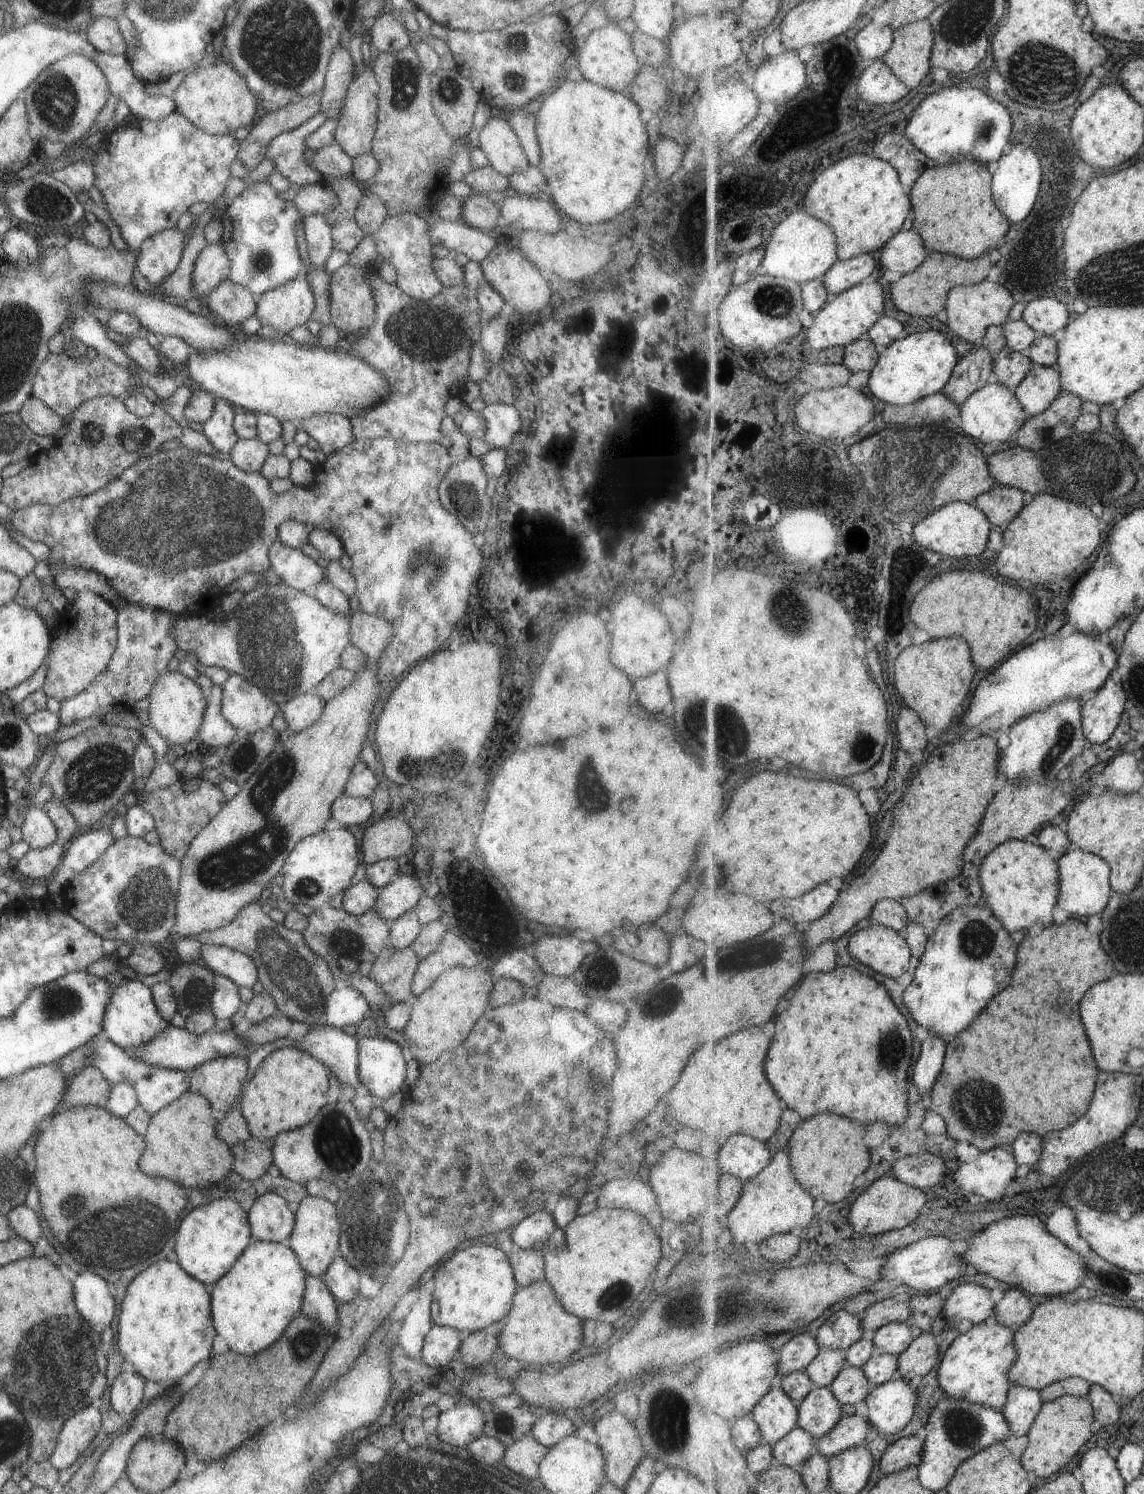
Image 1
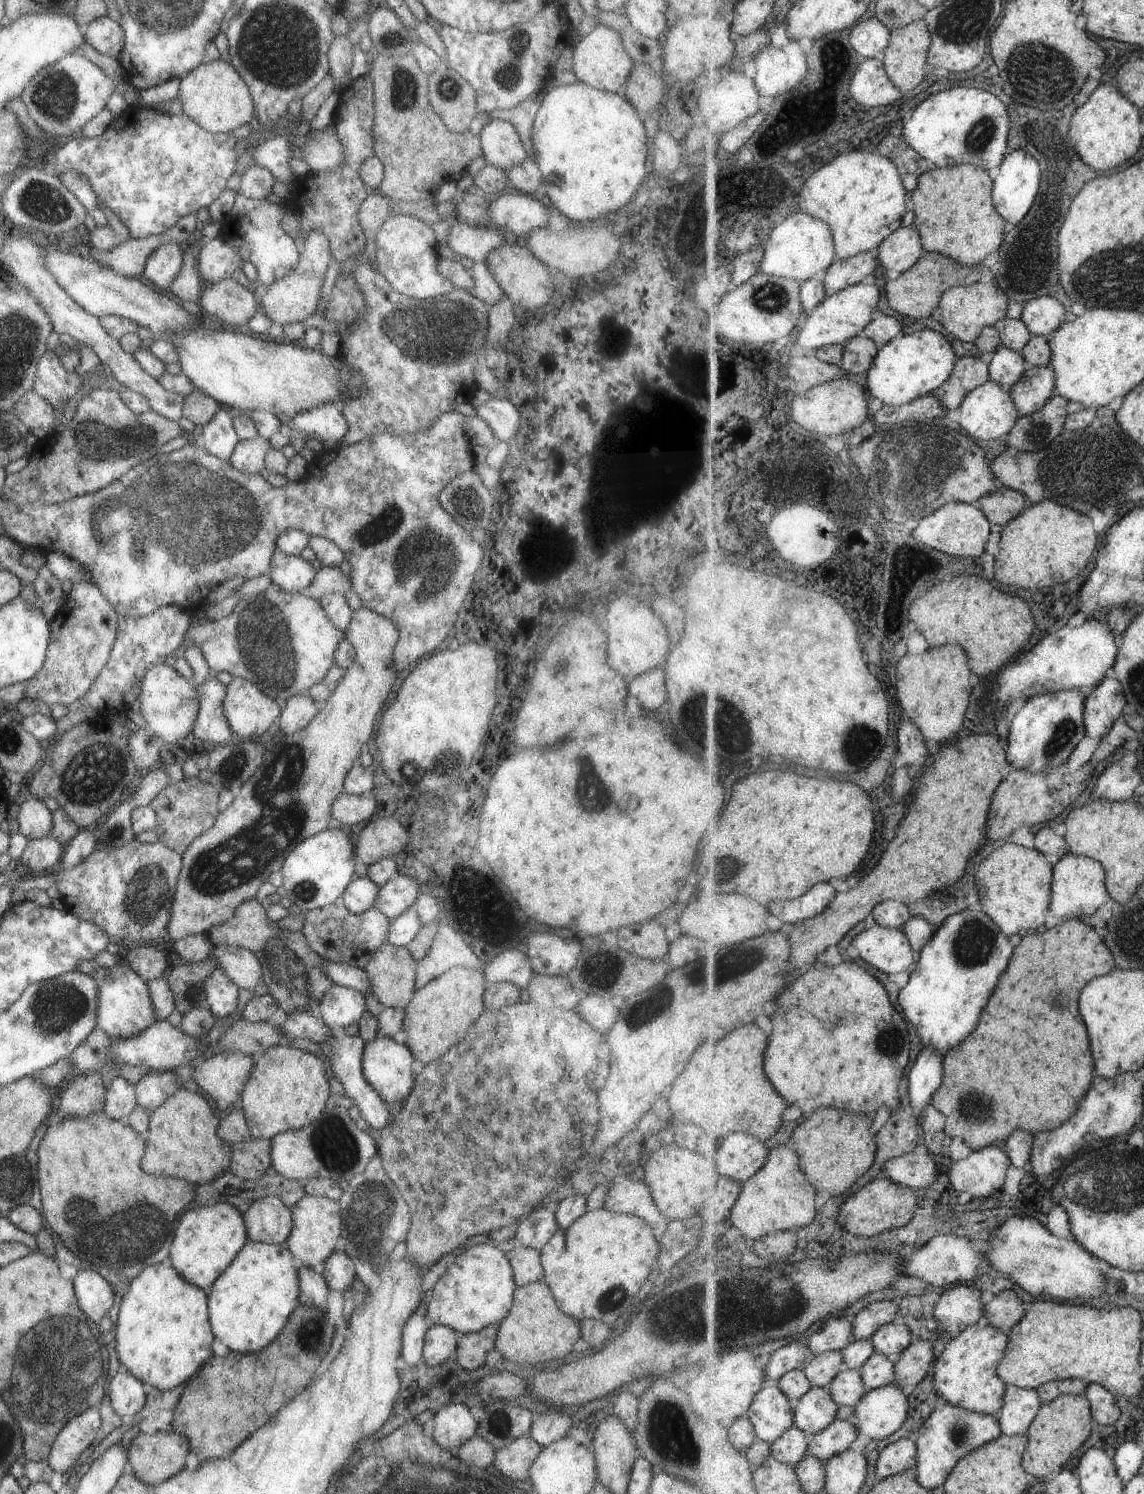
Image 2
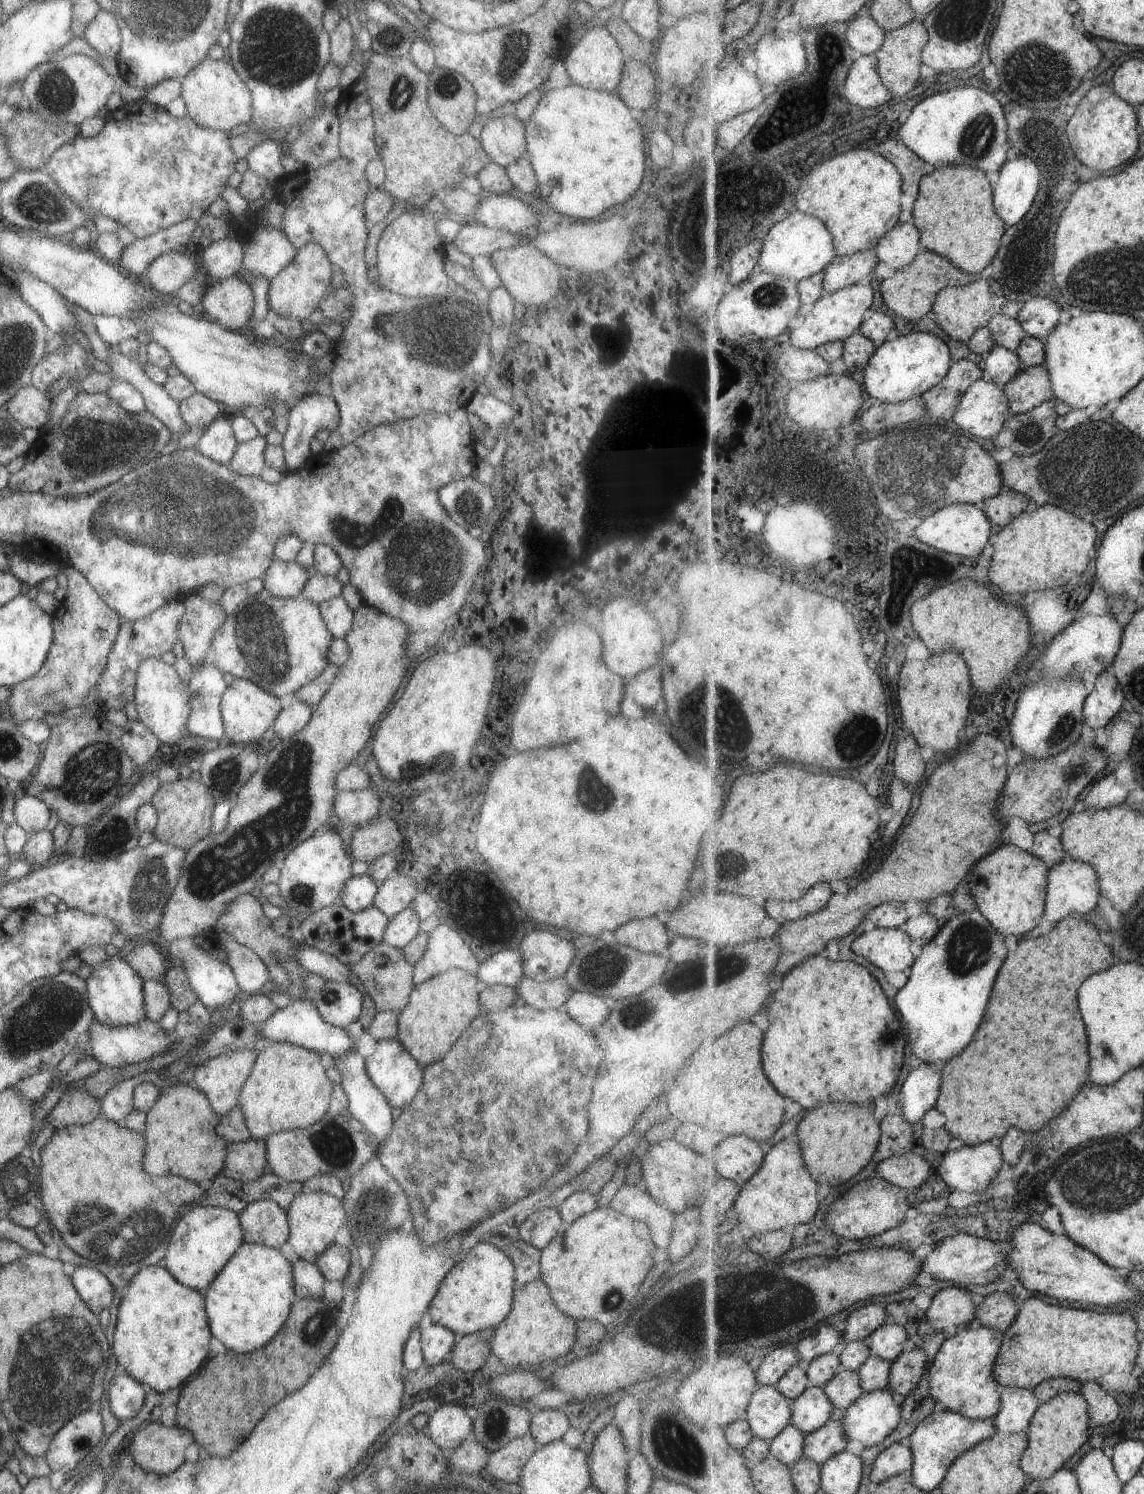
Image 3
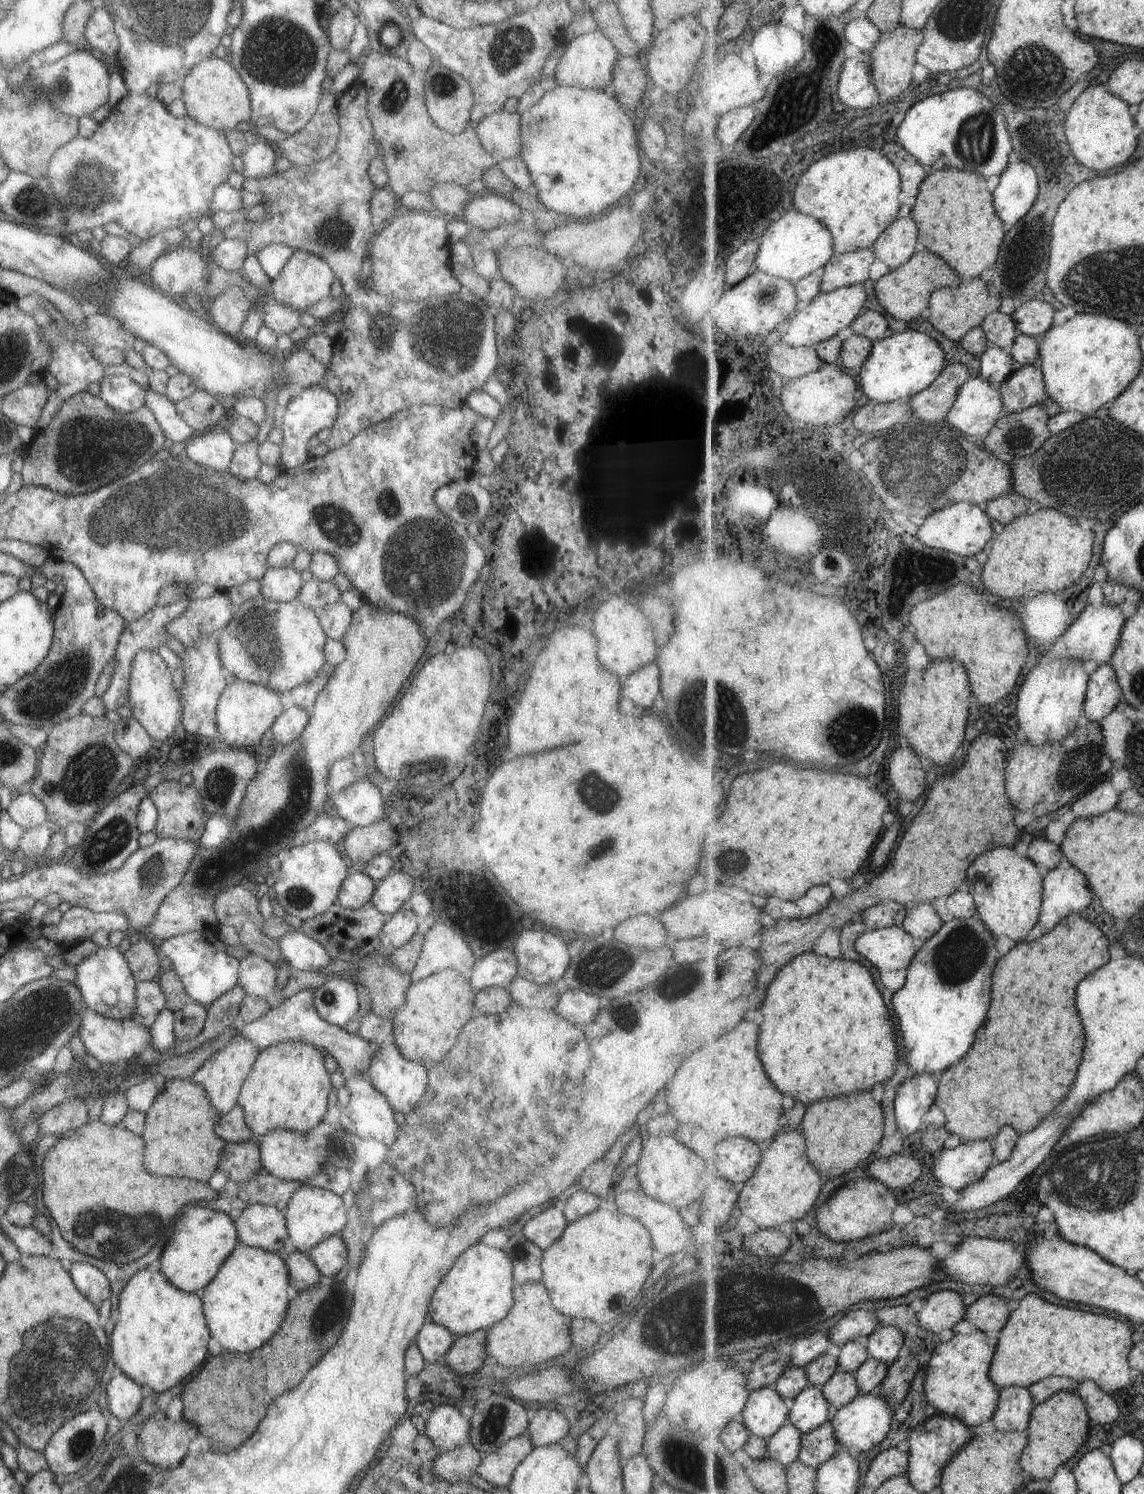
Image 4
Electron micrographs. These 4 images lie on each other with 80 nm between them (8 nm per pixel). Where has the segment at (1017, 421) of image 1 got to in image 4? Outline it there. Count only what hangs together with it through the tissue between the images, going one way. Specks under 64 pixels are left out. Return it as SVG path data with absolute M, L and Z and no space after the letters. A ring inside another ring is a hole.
M978 375L961 387L947 421L969 436L987 438L998 420L1007 415L1000 390Z

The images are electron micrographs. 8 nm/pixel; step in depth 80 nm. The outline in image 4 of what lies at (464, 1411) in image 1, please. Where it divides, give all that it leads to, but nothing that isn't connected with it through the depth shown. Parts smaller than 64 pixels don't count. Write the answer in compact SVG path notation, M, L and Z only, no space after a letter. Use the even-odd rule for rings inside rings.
M439 1405L424 1417L424 1433L439 1453L467 1442L470 1422L463 1418L457 1407Z

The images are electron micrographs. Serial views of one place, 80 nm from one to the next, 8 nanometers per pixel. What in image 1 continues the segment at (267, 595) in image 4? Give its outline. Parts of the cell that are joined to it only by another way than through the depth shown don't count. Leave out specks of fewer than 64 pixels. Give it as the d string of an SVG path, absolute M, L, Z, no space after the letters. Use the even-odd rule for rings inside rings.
M277 540L269 547L268 559L267 572L292 589L309 591L324 578L323 567L300 550L289 548Z

